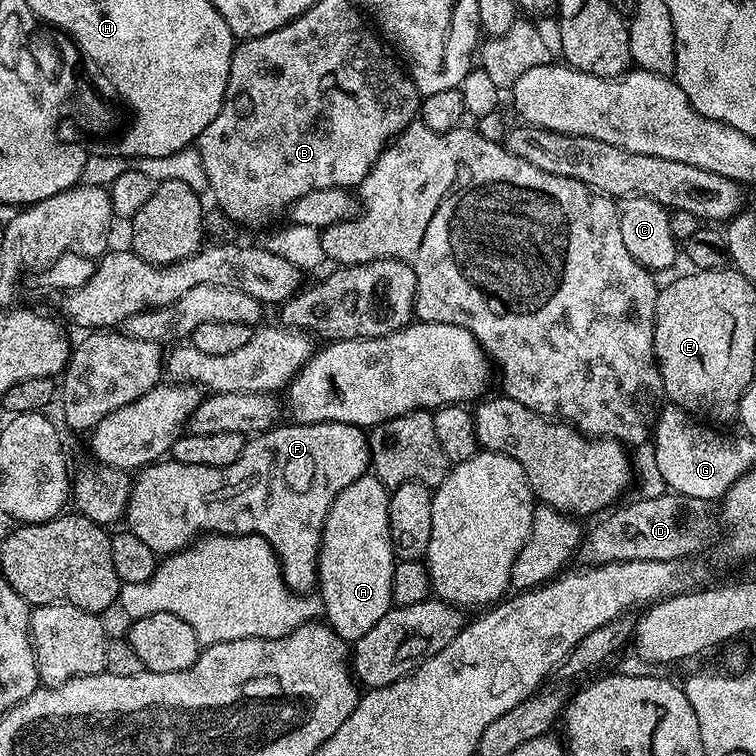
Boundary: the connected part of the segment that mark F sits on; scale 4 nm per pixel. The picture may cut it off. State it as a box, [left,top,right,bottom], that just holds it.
[126,422,370,594]

